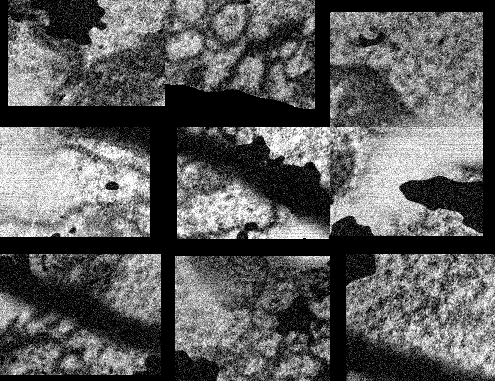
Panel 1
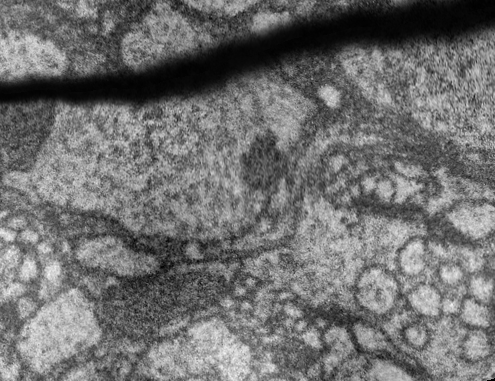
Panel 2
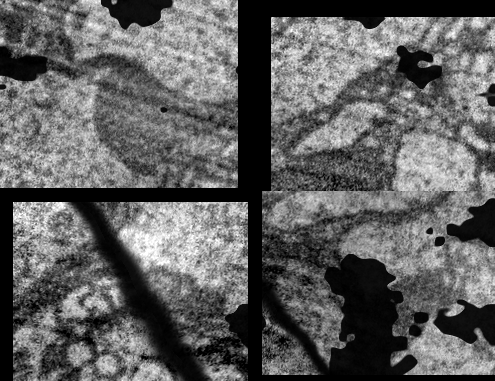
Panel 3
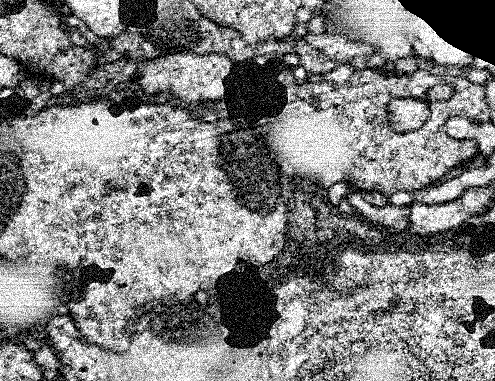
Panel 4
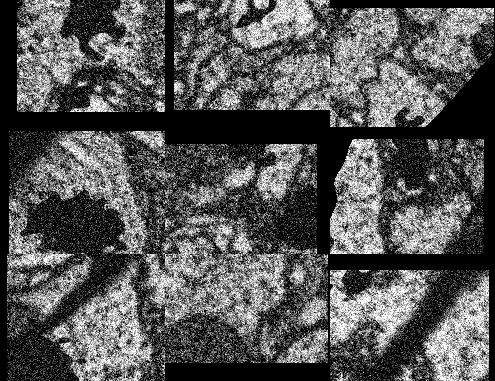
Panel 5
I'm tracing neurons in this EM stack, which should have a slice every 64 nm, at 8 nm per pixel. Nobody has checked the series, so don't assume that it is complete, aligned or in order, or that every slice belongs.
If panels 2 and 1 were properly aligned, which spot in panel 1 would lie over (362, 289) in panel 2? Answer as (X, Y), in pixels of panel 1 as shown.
(244, 19)

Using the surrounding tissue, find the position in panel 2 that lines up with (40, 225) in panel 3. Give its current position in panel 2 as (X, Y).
(417, 78)

